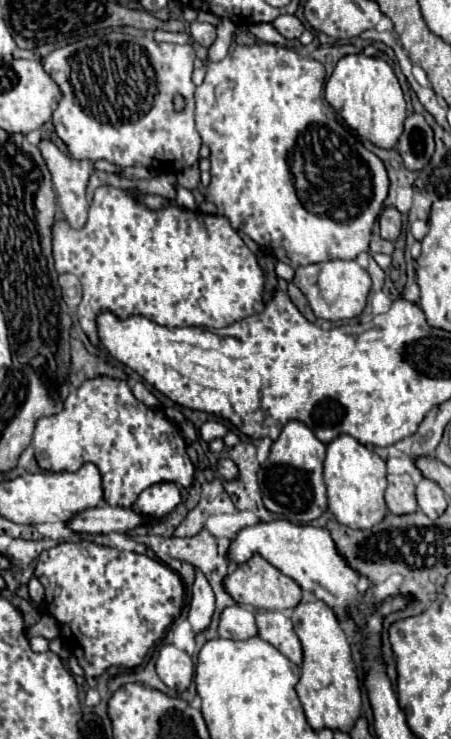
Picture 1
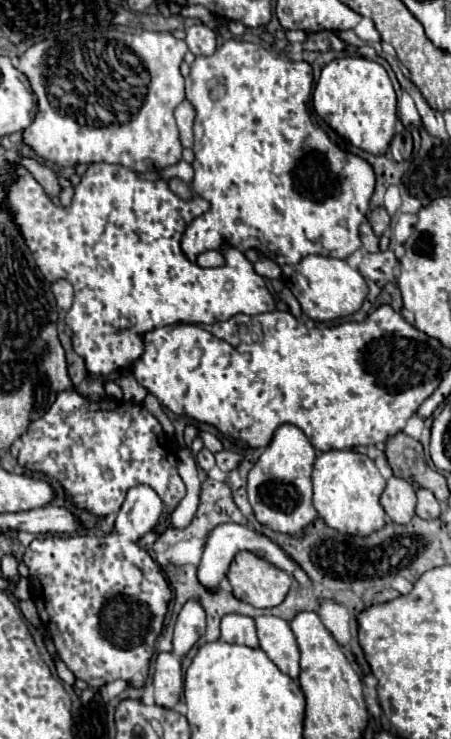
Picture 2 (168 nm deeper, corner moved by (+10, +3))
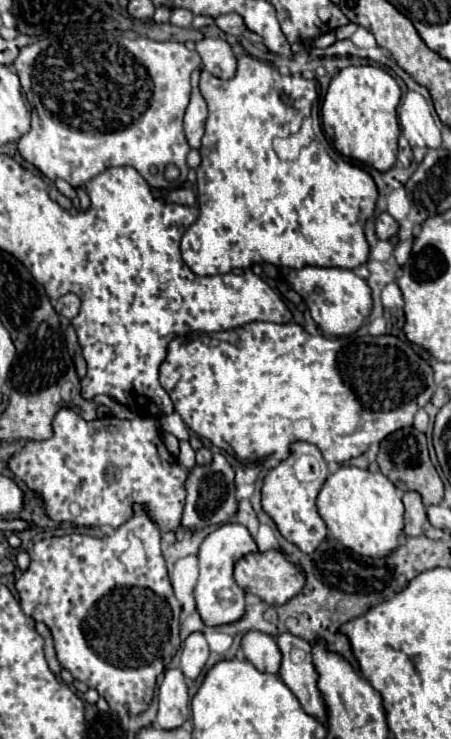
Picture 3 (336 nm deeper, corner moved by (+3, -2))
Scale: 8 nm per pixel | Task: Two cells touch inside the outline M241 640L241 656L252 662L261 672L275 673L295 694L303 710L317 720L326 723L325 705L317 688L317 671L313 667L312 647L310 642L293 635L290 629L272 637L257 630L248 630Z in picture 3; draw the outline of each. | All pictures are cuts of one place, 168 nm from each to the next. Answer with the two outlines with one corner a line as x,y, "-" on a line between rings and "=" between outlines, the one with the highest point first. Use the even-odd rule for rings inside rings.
290,629
275,636
281,653
278,676
295,694
303,710
326,723
325,705
317,688
317,671
313,667
310,642
293,635
=
248,630
241,640
241,656
261,672
278,674
281,653
275,637
257,630

